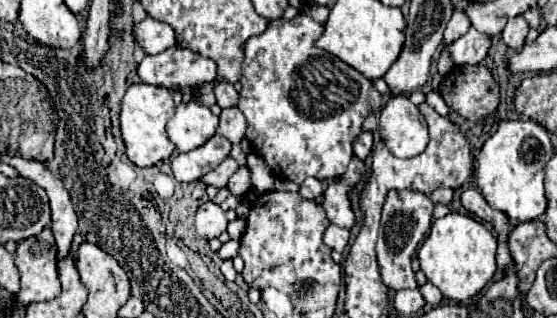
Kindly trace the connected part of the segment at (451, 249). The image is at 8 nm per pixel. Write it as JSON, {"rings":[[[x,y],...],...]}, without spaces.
{"rings":[[[450,213],[432,223],[430,235],[418,251],[418,261],[428,281],[438,287],[446,299],[468,301],[496,271],[496,237],[480,221],[468,215]]]}

